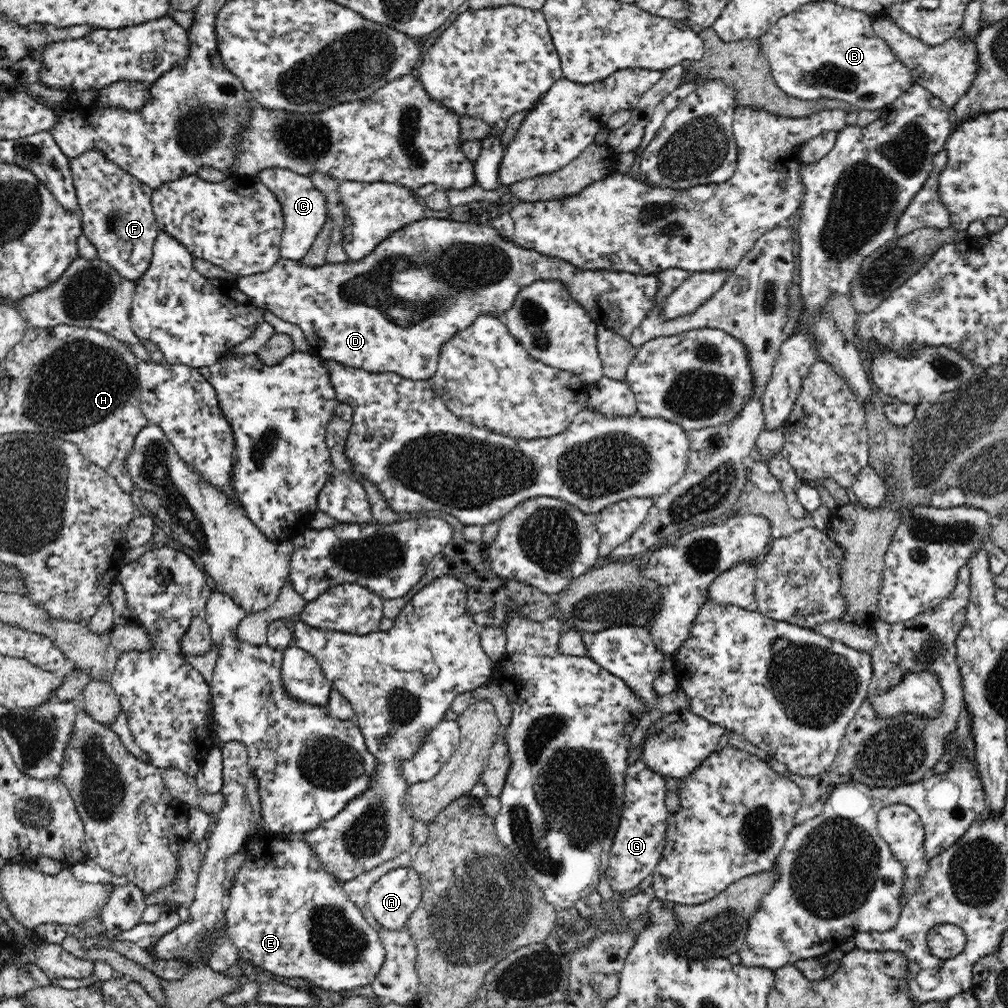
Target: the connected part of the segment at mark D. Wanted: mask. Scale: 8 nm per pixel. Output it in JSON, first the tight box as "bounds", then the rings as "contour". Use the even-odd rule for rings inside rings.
{"bounds":[236,218,662,380],"contour":[[[424,218],[411,222],[403,226],[400,230],[390,234],[386,240],[382,240],[366,258],[352,262],[338,262],[338,264],[326,263],[322,266],[306,266],[304,262],[293,261],[287,258],[280,258],[270,270],[263,273],[248,275],[236,278],[236,285],[242,293],[248,296],[260,308],[272,312],[277,318],[285,322],[293,323],[298,326],[310,343],[313,353],[317,354],[322,360],[334,360],[343,366],[361,369],[370,373],[396,373],[410,380],[428,380],[437,373],[437,365],[440,359],[441,346],[444,342],[452,339],[459,331],[464,331],[470,327],[481,315],[496,315],[499,318],[509,310],[515,302],[516,296],[522,288],[530,286],[538,280],[557,280],[561,282],[566,290],[569,290],[570,297],[586,309],[597,325],[607,327],[609,330],[618,333],[620,337],[629,340],[634,330],[644,321],[644,318],[655,308],[655,299],[658,295],[658,288],[662,287],[658,282],[658,277],[654,275],[636,275],[629,272],[612,271],[606,269],[582,270],[582,268],[572,265],[572,263],[558,257],[550,257],[540,254],[534,249],[527,249],[518,245],[515,241],[510,241],[500,235],[491,226],[474,224],[471,222],[458,222],[439,218]]]}

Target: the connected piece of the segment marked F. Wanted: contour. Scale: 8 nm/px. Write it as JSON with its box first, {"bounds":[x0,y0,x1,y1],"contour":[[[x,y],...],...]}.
{"bounds":[70,149,160,282],"contour":[[[100,149],[73,158],[70,168],[82,231],[94,243],[96,258],[107,262],[121,277],[136,282],[150,266],[153,242],[160,232],[151,203],[153,188],[106,159]]]}

